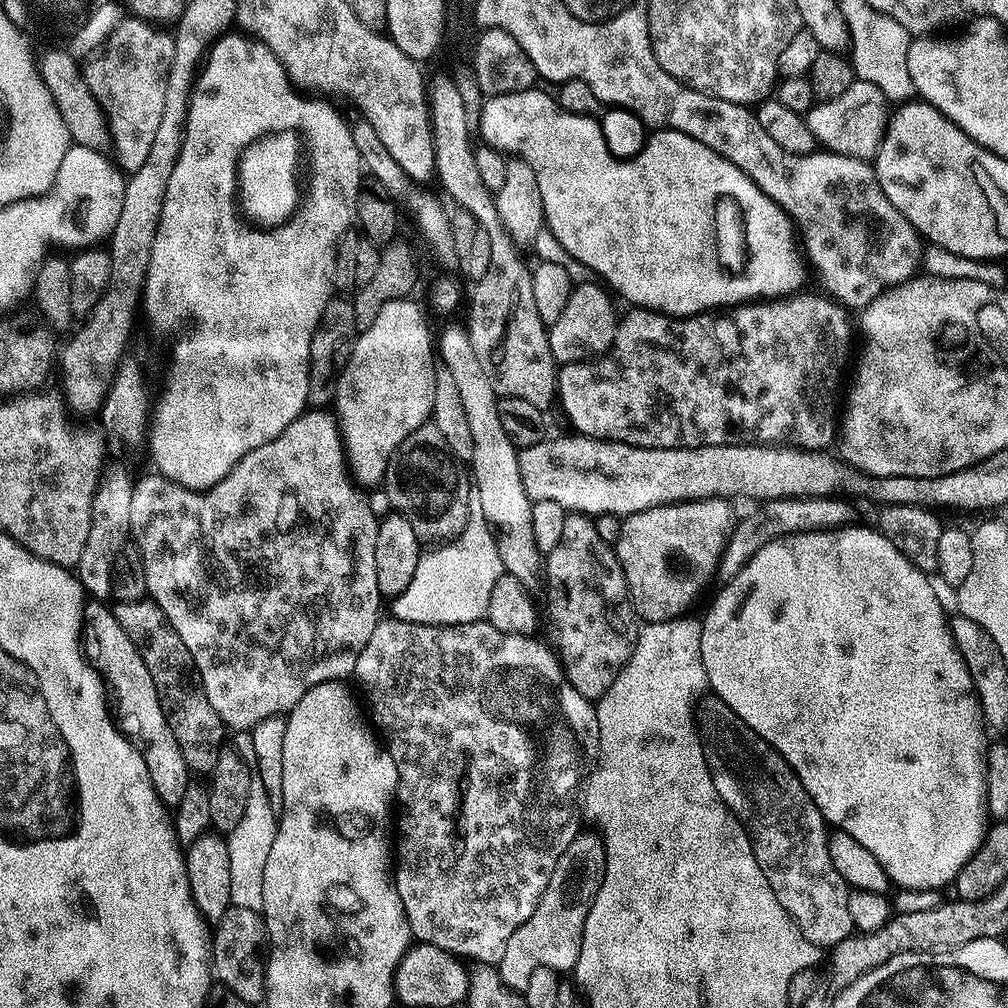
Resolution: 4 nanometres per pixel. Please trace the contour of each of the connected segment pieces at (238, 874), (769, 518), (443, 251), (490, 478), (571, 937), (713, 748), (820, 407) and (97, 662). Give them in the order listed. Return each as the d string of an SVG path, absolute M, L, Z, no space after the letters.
M254 774L250 778L250 794L246 794L246 810L243 812L238 826L234 826L234 830L227 833L226 836L228 849L230 850L230 898L232 899L232 907L263 913L263 874L266 868L266 857L270 854L270 846L274 846L277 823L278 809L272 805L270 798L266 798L266 786L262 786L259 776Z
M805 496L803 498L785 498L783 500L763 501L745 520L735 521L732 537L724 548L724 557L720 559L719 571L731 578L770 542L783 536L793 536L799 532L827 532L833 528L846 528L857 523L856 508L847 499L833 496Z
M359 119L357 124L353 123L351 125L351 129L352 137L354 138L354 146L358 146L358 154L360 155L360 163L363 171L367 173L367 175L369 172L369 174L381 184L379 187L383 189L393 201L399 202L402 205L402 208L402 203L404 203L405 209L403 208L403 211L406 213L406 216L406 211L408 211L409 218L416 223L416 228L420 231L421 238L428 243L429 250L432 251L442 263L448 264L451 260L453 263L454 253L452 247L454 246L454 234L450 234L450 212L449 209L444 209L445 201L443 199L440 201L434 193L427 192L427 190L424 189L427 187L421 186L417 181L408 177L406 170L402 170L402 166L398 166L398 162L394 162L394 157L390 155L390 150L386 150L386 146L382 146L381 140L378 139L378 134L374 131L374 126L370 126L364 119Z
M467 327L448 328L441 336L439 333L438 360L454 377L454 386L458 386L458 394L466 410L470 435L474 438L470 480L478 494L478 502L482 502L482 514L494 529L505 573L518 578L524 588L535 589L535 584L542 580L542 554L538 550L538 542L534 542L534 525L530 523L534 502L522 486L518 470L518 449L502 426L499 418L500 400L494 386L490 386L490 378L486 378L486 370L482 370L482 362L478 362L478 354L474 354Z
M591 831L577 832L574 842L562 850L550 874L550 882L546 882L546 890L542 890L538 906L534 906L534 914L526 918L526 922L522 922L522 926L510 934L510 942L506 942L506 954L502 954L498 969L502 982L518 993L526 990L534 970L553 968L564 974L567 968L569 971L576 967L582 948L586 914L590 914L590 906L604 881L608 857L604 853L603 835L599 831Z
M715 694L705 695L695 705L694 719L714 790L748 831L754 858L758 858L774 898L782 902L796 928L821 950L831 949L833 944L853 935L850 910L846 910L850 889L842 874L834 870L834 862L830 862L829 825L786 758L750 730Z
M793 294L787 298L768 298L763 302L749 302L733 306L715 314L698 316L667 316L652 312L649 308L633 307L619 317L614 342L611 348L599 358L580 360L577 364L566 364L556 377L558 408L564 411L575 431L581 436L593 436L595 440L613 440L635 448L701 448L709 444L771 444L808 448L812 452L827 449L828 443L838 436L838 404L836 395L840 392L840 375L848 364L848 351L852 348L852 328L848 325L849 313L843 304L822 296Z
M85 603L80 643L88 663L104 681L106 703L116 727L142 754L146 774L150 774L150 782L158 798L165 806L180 803L190 787L188 763L186 758L182 758L182 750L178 750L178 741L170 730L170 722L166 722L166 714L162 714L162 702L158 698L154 678L150 678L150 670L146 670L146 662L142 662L134 642L130 642L126 630L122 630L107 603Z

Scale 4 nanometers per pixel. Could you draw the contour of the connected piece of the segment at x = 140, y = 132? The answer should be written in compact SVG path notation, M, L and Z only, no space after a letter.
M124 18L120 27L115 28L104 41L100 52L82 71L86 78L86 86L90 86L90 94L100 103L100 109L108 120L108 135L111 149L115 152L115 163L121 172L131 174L146 162L146 154L150 154L150 146L154 143L154 134L158 130L158 122L162 119L162 105L166 99L166 78L170 74L170 66L174 59L175 42L167 32L159 32L159 27L139 18Z

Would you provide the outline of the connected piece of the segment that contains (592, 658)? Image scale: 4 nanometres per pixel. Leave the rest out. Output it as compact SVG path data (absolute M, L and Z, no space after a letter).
M568 512L562 526L562 538L554 550L546 554L546 584L548 580L548 614L556 627L555 651L564 669L564 677L588 700L600 699L618 678L622 666L636 648L638 617L632 609L632 597L628 595L626 574L616 557L615 547L602 542L596 529L596 521L583 512Z

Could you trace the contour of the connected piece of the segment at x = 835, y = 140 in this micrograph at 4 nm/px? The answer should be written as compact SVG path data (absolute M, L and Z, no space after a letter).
M856 78L843 94L838 94L838 98L813 104L812 109L806 113L806 119L817 145L829 152L871 161L879 152L884 134L888 131L890 102L884 97L882 90L878 90L878 86Z

